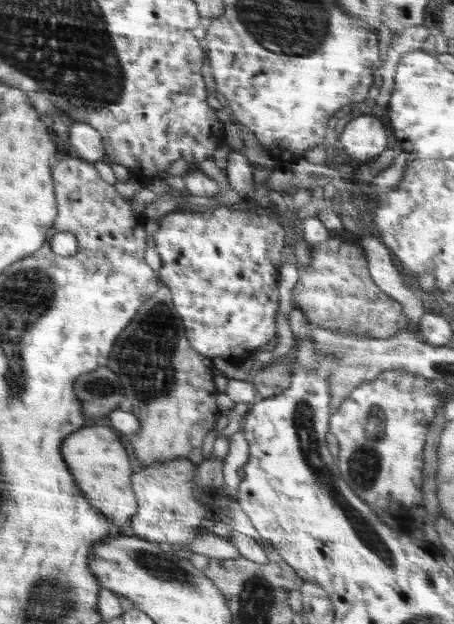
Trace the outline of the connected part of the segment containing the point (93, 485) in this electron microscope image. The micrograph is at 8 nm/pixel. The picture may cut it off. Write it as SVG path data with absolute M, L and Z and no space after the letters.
M110 425L82 427L64 439L61 453L86 500L106 516L108 523L113 522L117 527L127 529L130 518L136 513L137 501L131 480L134 471L130 457L120 441L120 432Z

